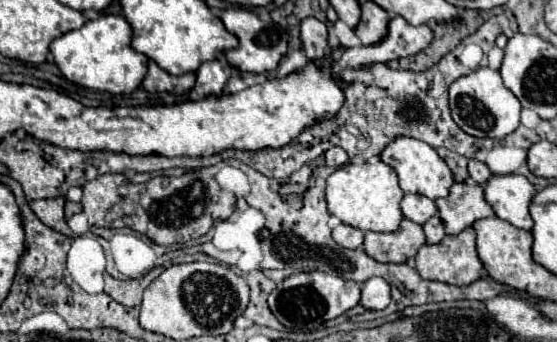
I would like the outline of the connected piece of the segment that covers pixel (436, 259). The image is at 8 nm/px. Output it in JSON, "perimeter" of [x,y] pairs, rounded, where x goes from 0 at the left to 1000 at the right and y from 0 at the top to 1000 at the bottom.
{"perimeter":[[[837,664],[822,687],[801,687],[790,711],[772,716],[761,711],[747,740],[747,792],[758,816],[794,822],[804,833],[844,833],[847,822],[862,816],[865,763],[855,740],[855,681],[847,664]]]}

